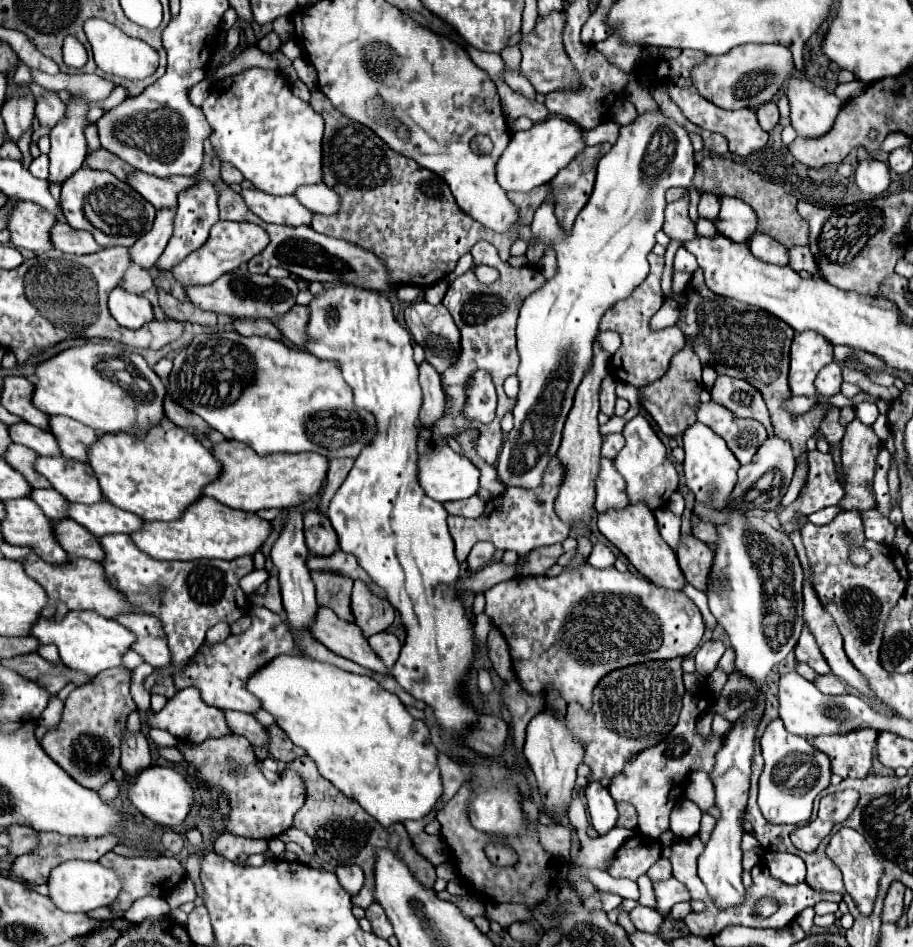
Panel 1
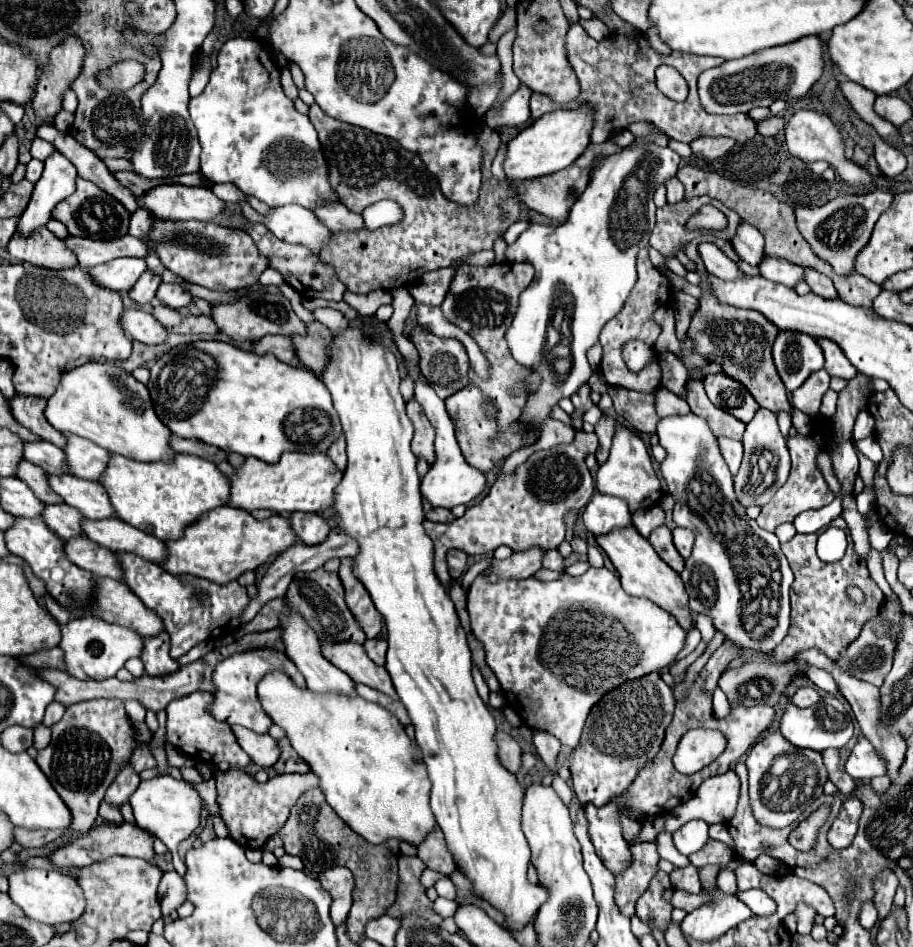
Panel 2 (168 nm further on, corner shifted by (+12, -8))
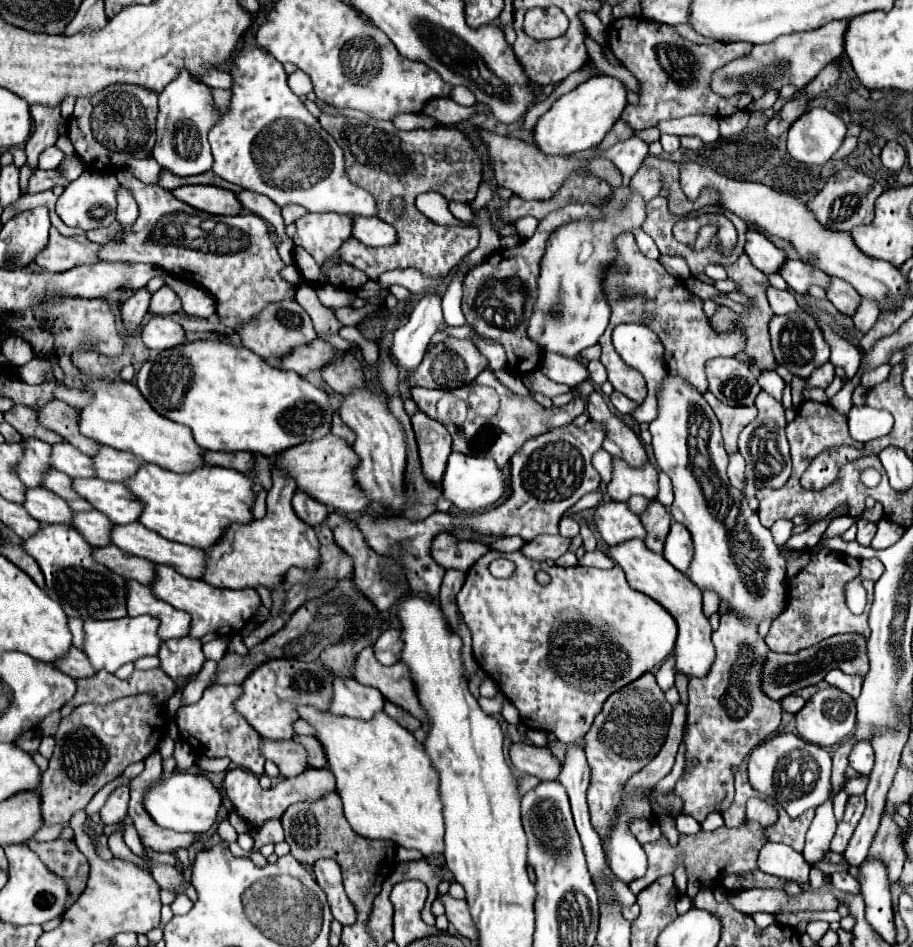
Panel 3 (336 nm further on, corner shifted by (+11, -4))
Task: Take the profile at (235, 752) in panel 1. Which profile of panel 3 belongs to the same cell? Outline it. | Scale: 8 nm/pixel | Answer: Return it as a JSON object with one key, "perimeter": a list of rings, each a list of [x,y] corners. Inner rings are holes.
{"perimeter":[[[233,767],[225,775],[225,793],[231,799],[233,807],[239,811],[239,815],[245,817],[251,827],[261,827],[267,819],[279,819],[285,813],[285,809],[293,803],[317,801],[331,791],[335,791],[335,777],[331,769],[307,769],[303,775],[293,779],[281,779],[269,789],[261,789],[257,777],[241,767]]]}

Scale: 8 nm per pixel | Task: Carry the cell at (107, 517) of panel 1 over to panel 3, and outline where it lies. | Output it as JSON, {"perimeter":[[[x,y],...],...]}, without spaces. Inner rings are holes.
{"perimeter":[[[139,521],[129,523],[129,525],[115,525],[111,537],[113,537],[113,543],[119,549],[123,549],[127,553],[133,553],[137,557],[149,559],[149,561],[153,561],[157,565],[169,565],[177,573],[181,573],[185,577],[203,579],[203,573],[207,569],[207,553],[203,553],[203,549],[195,549],[195,547],[189,547],[189,545],[181,545],[181,543],[169,541],[169,539],[163,539],[159,533],[153,533],[151,529],[145,529]]]}

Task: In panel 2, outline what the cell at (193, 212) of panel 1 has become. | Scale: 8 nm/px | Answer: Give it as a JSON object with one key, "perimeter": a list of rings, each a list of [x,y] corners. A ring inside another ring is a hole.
{"perimeter":[[[146,269],[140,279],[136,281],[136,285],[130,289],[130,297],[136,301],[136,303],[150,303],[154,297],[156,297],[156,291],[158,291],[158,285],[162,283],[160,275],[156,275],[154,271]]]}

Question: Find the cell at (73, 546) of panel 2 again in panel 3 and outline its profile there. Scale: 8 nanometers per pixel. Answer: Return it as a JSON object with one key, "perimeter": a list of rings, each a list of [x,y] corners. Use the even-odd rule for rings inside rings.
{"perimeter":[[[107,545],[107,547],[99,547],[95,549],[95,559],[103,565],[107,565],[111,571],[119,573],[125,579],[135,579],[143,585],[149,585],[149,581],[153,581],[153,561],[129,555],[125,551],[121,551],[117,545]]]}

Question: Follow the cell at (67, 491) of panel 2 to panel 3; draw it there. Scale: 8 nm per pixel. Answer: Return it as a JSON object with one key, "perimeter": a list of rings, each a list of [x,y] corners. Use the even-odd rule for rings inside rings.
{"perimeter":[[[95,477],[95,479],[75,479],[73,487],[97,511],[105,513],[117,525],[137,521],[143,509],[141,501],[137,501],[137,497],[133,497],[133,493],[129,493],[129,489],[121,483],[109,483]]]}

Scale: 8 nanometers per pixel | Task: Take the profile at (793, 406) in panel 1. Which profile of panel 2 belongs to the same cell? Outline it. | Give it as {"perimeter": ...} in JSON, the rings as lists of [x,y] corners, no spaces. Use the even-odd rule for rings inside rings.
{"perimeter":[[[824,369],[812,373],[804,381],[804,385],[792,393],[792,407],[800,409],[806,415],[816,415],[820,409],[822,397],[828,391],[828,385],[830,385],[830,375]]]}

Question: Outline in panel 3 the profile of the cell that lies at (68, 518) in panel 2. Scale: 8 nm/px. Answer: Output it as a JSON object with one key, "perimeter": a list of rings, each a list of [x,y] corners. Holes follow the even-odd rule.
{"perimeter":[[[83,511],[75,513],[73,527],[93,545],[93,547],[105,547],[111,543],[111,529],[113,523],[109,523],[109,517],[105,517],[101,511]]]}

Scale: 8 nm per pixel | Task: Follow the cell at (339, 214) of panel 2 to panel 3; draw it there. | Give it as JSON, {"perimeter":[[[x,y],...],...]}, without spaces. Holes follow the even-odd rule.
{"perimeter":[[[353,217],[353,237],[367,247],[389,247],[397,243],[397,231],[393,225],[379,217]]]}

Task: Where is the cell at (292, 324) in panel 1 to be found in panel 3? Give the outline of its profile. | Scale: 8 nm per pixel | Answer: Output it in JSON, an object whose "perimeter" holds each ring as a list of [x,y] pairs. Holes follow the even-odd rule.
{"perimeter":[[[351,351],[345,353],[345,357],[341,361],[335,361],[333,365],[325,367],[321,371],[325,383],[339,395],[351,393],[353,389],[361,389],[361,385],[365,385],[365,375],[361,369],[361,363],[355,359],[355,355]]]}

